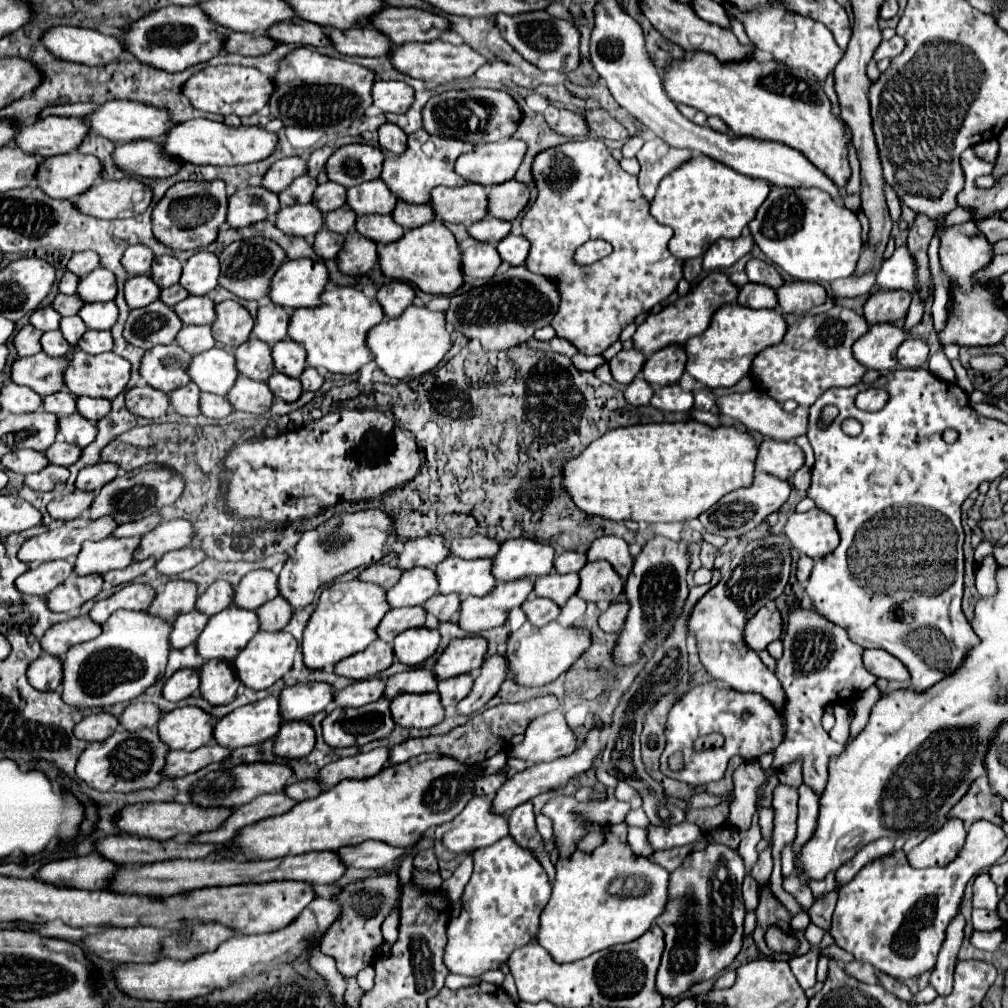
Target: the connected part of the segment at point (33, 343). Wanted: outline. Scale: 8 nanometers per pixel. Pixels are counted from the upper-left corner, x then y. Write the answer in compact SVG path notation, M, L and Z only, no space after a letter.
M26 324L16 336L14 336L14 346L18 350L18 356L32 356L38 354L42 350L40 346L40 336L44 332L38 332L38 328L34 328L32 324Z

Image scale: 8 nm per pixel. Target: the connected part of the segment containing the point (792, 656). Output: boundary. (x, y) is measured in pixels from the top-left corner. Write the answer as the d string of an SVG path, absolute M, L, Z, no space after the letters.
M788 596L786 600L788 606L788 622L786 622L786 632L784 632L784 654L782 658L776 662L776 676L782 682L782 688L786 692L786 736L784 742L774 750L774 764L772 768L778 770L782 768L782 764L790 764L796 758L804 760L802 772L804 772L804 784L810 786L818 796L822 796L826 784L828 784L828 762L832 756L838 756L844 746L830 740L830 736L824 732L824 728L820 726L820 718L824 714L824 706L830 702L842 702L848 700L856 694L860 694L862 690L870 688L876 682L876 676L872 672L868 672L862 664L862 648L858 644L854 644L848 636L848 632L836 624L832 624L830 620L826 620L824 616L820 616L814 608L806 608L802 606L796 596Z

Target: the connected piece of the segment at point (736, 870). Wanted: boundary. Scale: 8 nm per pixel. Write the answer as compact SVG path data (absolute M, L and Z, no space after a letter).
M710 842L704 850L692 852L684 864L670 874L670 904L656 924L666 934L666 950L656 974L656 992L662 998L680 998L694 984L716 978L724 972L742 948L744 902L742 880L746 866L730 846Z

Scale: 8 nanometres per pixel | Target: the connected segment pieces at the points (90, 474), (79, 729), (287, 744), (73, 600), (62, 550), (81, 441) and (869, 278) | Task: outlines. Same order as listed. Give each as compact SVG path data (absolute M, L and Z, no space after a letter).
M98 462L94 466L86 466L80 470L76 478L76 488L78 490L88 490L88 492L98 492L104 484L114 480L118 476L120 466L114 462Z
M100 712L86 716L82 722L76 724L74 734L84 738L86 742L104 742L108 736L112 736L120 726L120 720L114 714Z
M290 720L284 722L276 742L274 752L282 758L302 758L314 750L316 732L308 720Z
M72 574L66 582L62 582L58 588L54 588L54 592L48 594L48 606L54 612L74 612L84 602L92 600L100 590L102 590L102 576Z
M80 516L76 520L68 520L62 526L48 530L40 536L28 538L18 558L22 562L50 562L50 560L72 560L78 556L84 540L102 540L110 536L118 528L118 522L112 516L102 516L98 520L90 520L88 516Z
M72 414L72 416L64 416L58 420L58 430L60 430L60 436L68 442L76 442L80 448L88 446L90 442L94 442L96 434L98 434L98 428L94 422L78 416L78 414Z
M866 272L858 278L850 278L850 280L844 280L844 284L832 284L832 290L836 296L846 296L846 298L854 298L854 296L862 296L862 294L868 294L870 288L874 286L876 282L876 272Z

